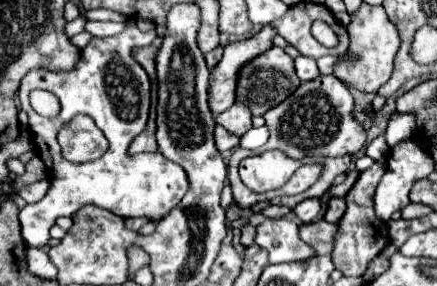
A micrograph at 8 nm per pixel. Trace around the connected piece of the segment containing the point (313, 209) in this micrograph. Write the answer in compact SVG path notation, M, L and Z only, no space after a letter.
M303 200L293 208L293 214L299 218L299 222L307 224L319 216L319 210L321 210L319 200Z

